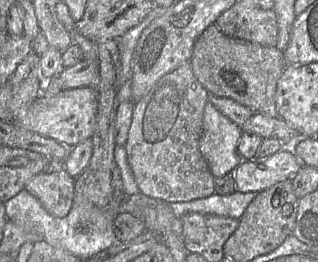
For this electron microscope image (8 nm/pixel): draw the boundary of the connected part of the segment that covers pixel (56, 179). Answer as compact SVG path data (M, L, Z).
M66 169L53 173L39 173L25 186L52 216L63 218L72 208L75 196L75 180Z

